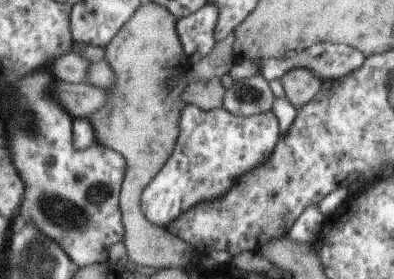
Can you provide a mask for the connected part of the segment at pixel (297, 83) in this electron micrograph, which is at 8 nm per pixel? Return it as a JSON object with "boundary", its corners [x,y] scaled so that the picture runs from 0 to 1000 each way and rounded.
{"boundary":[[[754,244],[728,258],[716,283],[726,355],[746,391],[766,391],[812,326],[817,290],[787,247]]]}

